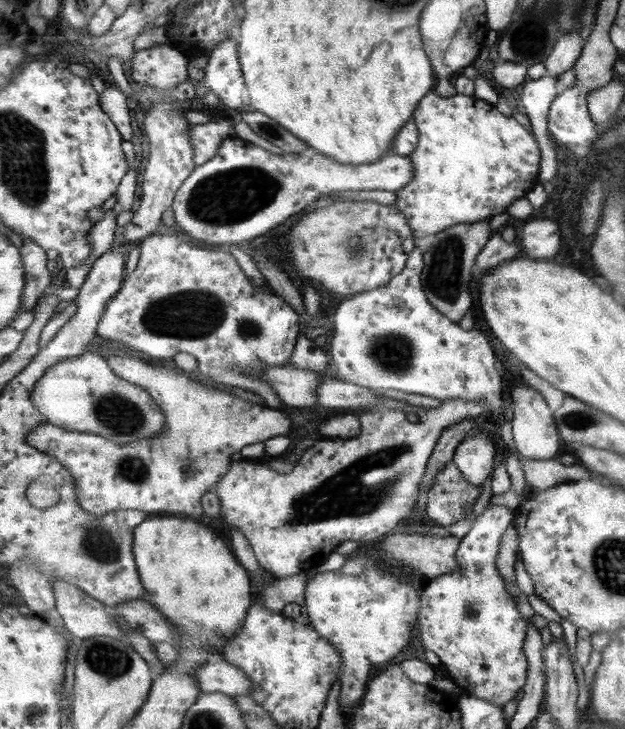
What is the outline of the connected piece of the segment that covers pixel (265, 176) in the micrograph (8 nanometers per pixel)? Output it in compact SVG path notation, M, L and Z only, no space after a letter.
M238 136L227 138L222 141L216 156L213 156L211 160L207 160L204 164L195 165L190 176L182 183L182 186L175 192L172 210L174 211L174 220L176 225L180 226L181 232L185 237L193 242L201 240L202 242L212 245L224 245L224 244L242 244L257 236L262 236L271 229L276 229L276 226L280 226L282 222L288 220L290 216L298 214L298 212L304 210L308 204L312 204L316 198L320 198L322 195L327 195L329 192L337 193L341 190L390 190L390 192L396 192L405 184L410 182L412 175L414 174L414 165L411 158L406 154L396 154L395 152L382 155L377 161L368 164L340 164L335 160L329 158L329 156L323 155L321 152L302 152L302 153L283 153L282 155L274 154L272 151L268 151L260 146L256 146L248 141L241 139Z

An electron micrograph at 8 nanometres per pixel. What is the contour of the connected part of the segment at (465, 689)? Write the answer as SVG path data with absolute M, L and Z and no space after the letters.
M489 502L482 515L476 518L474 528L470 530L467 539L460 542L455 552L459 569L435 576L426 583L417 616L424 648L438 655L448 678L461 689L460 694L471 694L479 700L502 707L513 700L518 690L526 684L528 666L523 651L527 622L522 619L512 595L504 587L503 577L496 569L500 539L510 523L512 511L504 506L493 506Z

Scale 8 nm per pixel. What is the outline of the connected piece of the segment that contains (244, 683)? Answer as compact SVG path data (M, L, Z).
M212 655L199 669L195 670L199 689L204 692L219 692L229 696L246 695L251 691L252 681L236 666Z

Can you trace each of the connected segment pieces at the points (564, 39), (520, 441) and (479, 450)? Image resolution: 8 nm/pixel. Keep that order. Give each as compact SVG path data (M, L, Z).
M562 31L554 43L552 53L546 58L547 74L557 80L563 72L574 68L585 40L578 31Z
M512 385L510 398L514 409L512 423L513 439L519 456L530 460L548 460L560 450L559 432L553 417L553 411L548 407L544 397L532 387Z
M476 433L473 437L462 439L462 442L455 448L451 461L470 486L481 488L482 484L484 484L487 477L493 471L494 456L496 456L496 449L491 438L484 433Z

